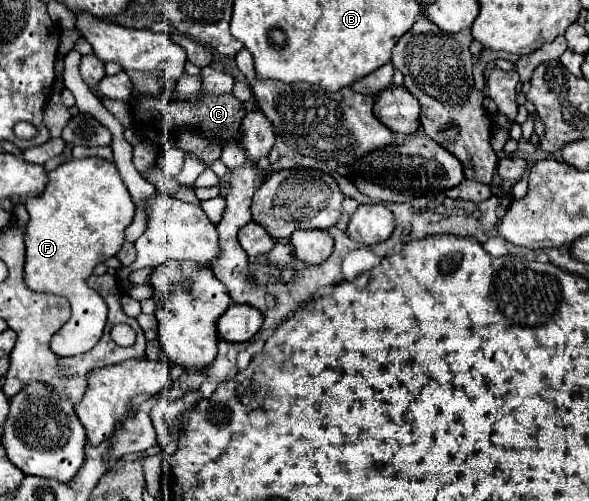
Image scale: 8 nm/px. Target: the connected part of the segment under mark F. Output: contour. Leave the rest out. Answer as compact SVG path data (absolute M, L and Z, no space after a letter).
M81 158L69 160L49 172L49 184L40 195L30 194L27 198L29 222L25 232L25 282L29 290L49 292L65 296L71 302L73 314L62 328L53 336L50 349L59 356L75 356L91 350L105 328L107 320L107 304L95 290L87 286L87 278L93 274L93 268L107 258L115 256L123 246L123 232L133 222L135 204L131 200L129 190L125 188L117 168L113 162L103 158Z

